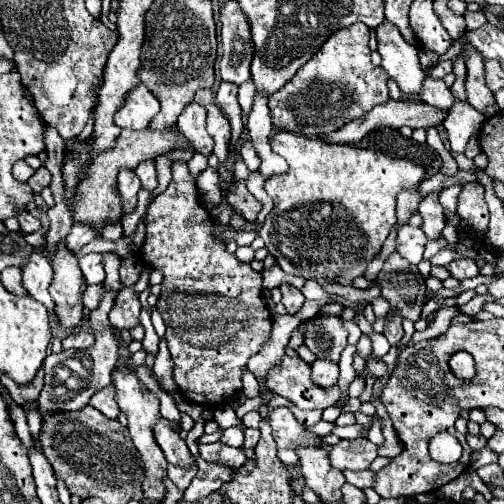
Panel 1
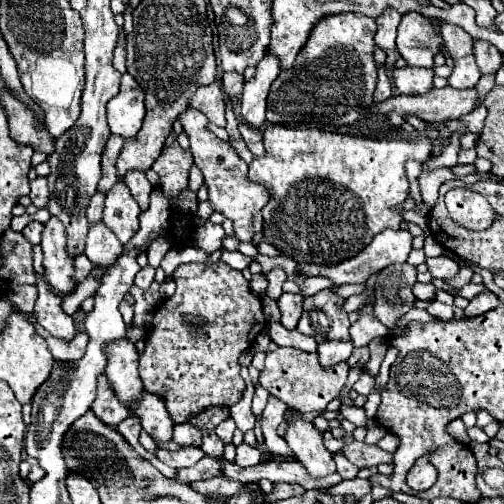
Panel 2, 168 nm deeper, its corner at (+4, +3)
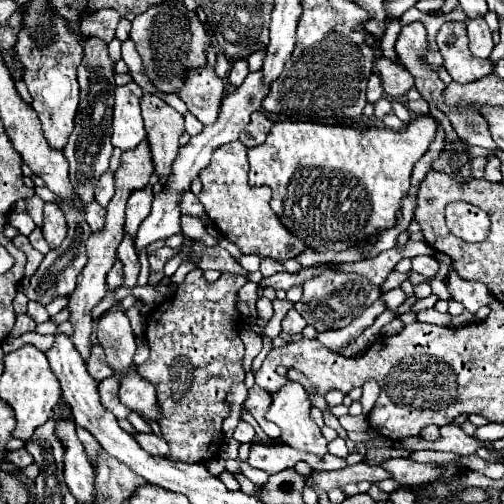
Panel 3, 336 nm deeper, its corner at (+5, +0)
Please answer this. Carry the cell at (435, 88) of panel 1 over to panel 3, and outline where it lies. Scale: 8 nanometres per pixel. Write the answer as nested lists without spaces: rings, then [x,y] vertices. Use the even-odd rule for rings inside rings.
[[[379,55],[375,59],[375,67],[377,67],[377,73],[381,77],[381,83],[383,83],[383,89],[385,89],[387,95],[405,97],[405,93],[413,87],[411,73],[407,69],[403,69],[403,67],[395,65],[385,55]]]

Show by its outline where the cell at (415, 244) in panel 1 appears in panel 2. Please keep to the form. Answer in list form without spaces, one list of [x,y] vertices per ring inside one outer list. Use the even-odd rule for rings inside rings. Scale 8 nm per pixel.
[[[386,228],[384,232],[376,234],[376,238],[356,256],[356,258],[348,258],[348,262],[340,262],[336,266],[312,266],[312,264],[298,264],[298,270],[304,272],[306,276],[316,276],[316,274],[322,274],[322,276],[328,276],[334,284],[364,284],[366,282],[366,276],[372,276],[376,272],[380,272],[382,268],[394,264],[394,262],[404,262],[408,258],[412,250],[412,234],[408,230],[392,230],[392,228]]]

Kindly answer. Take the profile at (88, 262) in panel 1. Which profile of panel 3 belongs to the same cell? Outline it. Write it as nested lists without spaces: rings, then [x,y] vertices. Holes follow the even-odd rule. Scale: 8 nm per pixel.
[[[95,199],[85,207],[85,221],[89,223],[91,231],[99,231],[105,221],[105,207],[101,207]]]

